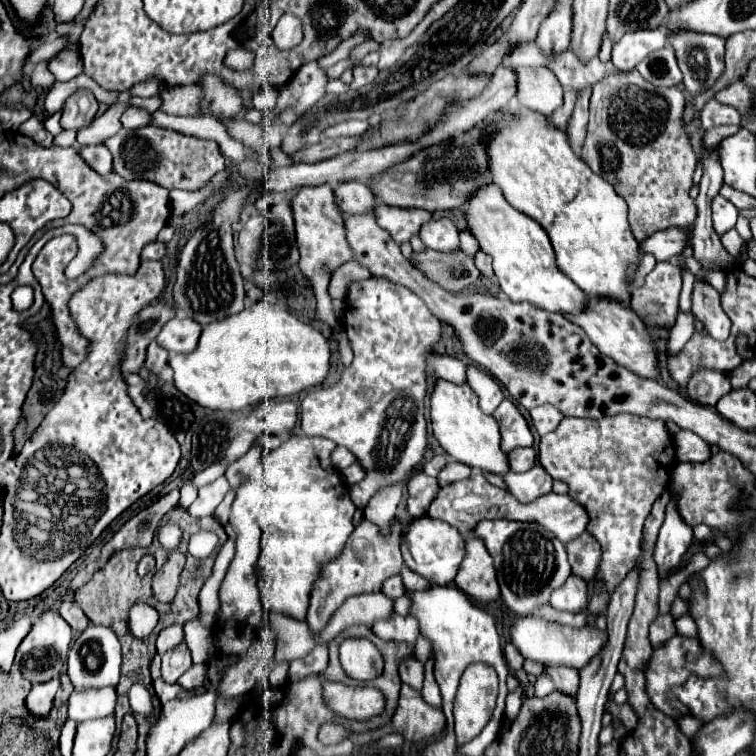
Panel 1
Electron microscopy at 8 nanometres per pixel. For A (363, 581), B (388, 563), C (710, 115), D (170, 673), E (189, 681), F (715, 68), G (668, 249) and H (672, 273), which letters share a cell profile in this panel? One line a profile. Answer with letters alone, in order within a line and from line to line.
A B
C
D
E
F
G
H

